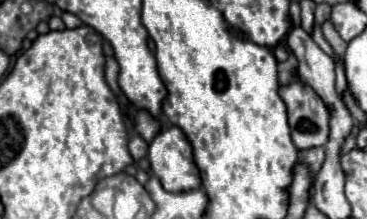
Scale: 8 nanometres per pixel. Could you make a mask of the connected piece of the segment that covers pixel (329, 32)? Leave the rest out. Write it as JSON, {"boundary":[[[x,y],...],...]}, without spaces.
{"boundary":[[[327,20],[321,26],[323,35],[333,48],[336,56],[343,59],[347,43],[342,40],[332,23]]]}

